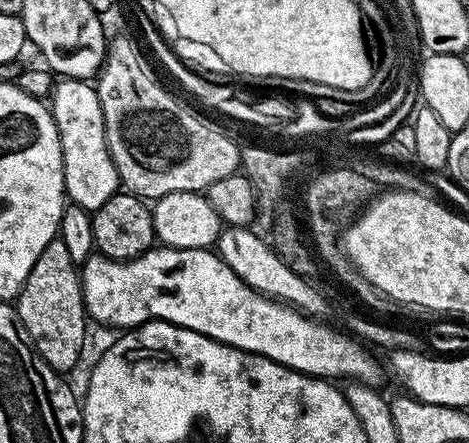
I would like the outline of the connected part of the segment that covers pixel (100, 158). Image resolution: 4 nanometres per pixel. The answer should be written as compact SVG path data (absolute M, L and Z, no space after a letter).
M62 78L48 98L51 114L60 136L66 197L73 205L91 212L119 193L118 169L110 155L104 132L104 112L100 108L98 91L89 81Z

